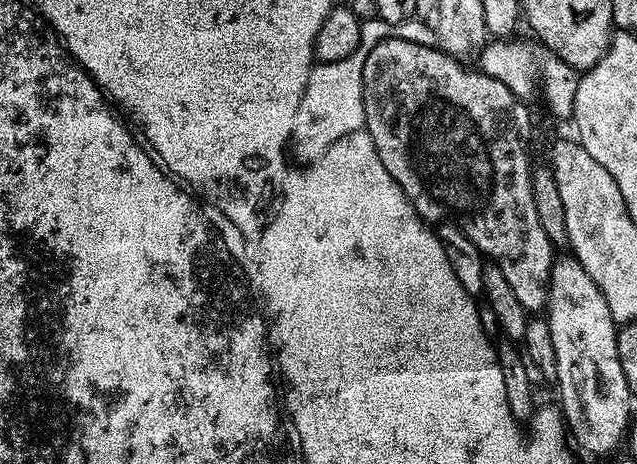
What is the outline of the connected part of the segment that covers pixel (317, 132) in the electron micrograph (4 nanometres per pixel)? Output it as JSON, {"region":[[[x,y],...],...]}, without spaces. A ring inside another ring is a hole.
{"region":[[[414,17],[400,24],[389,24],[387,21],[376,18],[361,21],[359,46],[345,59],[318,62],[309,69],[307,83],[304,85],[302,98],[299,99],[299,109],[294,110],[291,119],[287,119],[287,132],[285,141],[281,141],[281,162],[285,164],[285,169],[290,169],[293,173],[304,173],[310,166],[314,165],[334,145],[339,138],[346,137],[347,134],[358,132],[365,121],[365,108],[362,103],[362,69],[367,61],[370,49],[385,37],[399,37],[407,39],[409,42],[419,43],[421,46],[435,47],[437,45],[436,28],[419,21]]]}

